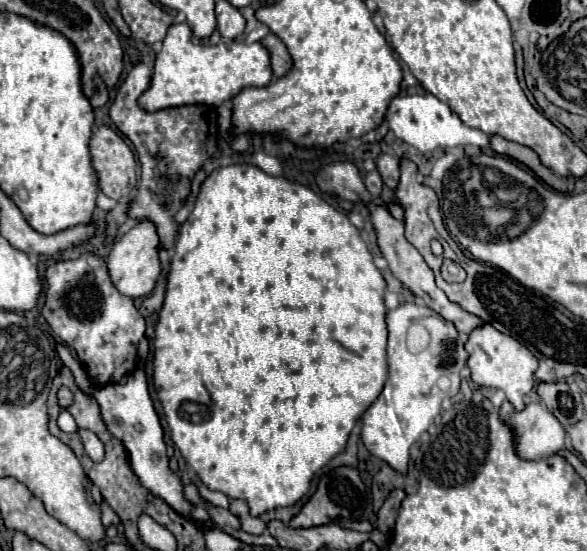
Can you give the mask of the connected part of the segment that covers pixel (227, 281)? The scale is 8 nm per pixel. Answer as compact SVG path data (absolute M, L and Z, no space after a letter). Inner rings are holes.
M230 164L210 172L186 222L178 230L164 304L158 310L154 328L154 388L162 404L172 442L182 452L204 486L234 500L248 502L250 514L260 516L278 506L296 504L310 488L312 476L338 452L344 450L352 426L376 400L386 382L386 282L372 262L372 254L360 240L358 228L348 218L322 200L316 192L296 182L276 178L252 164Z

